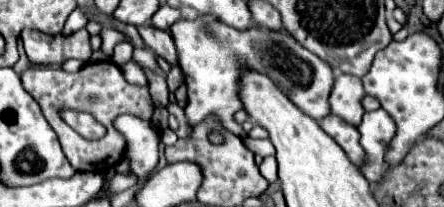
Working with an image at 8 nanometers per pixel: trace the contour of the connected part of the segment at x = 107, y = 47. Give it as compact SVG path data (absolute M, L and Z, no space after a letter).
M103 28L103 30L99 32L99 36L101 36L101 52L103 52L107 58L113 56L113 48L115 48L117 42L129 41L126 36L123 36L123 34L117 32L117 30L113 30L113 28Z

